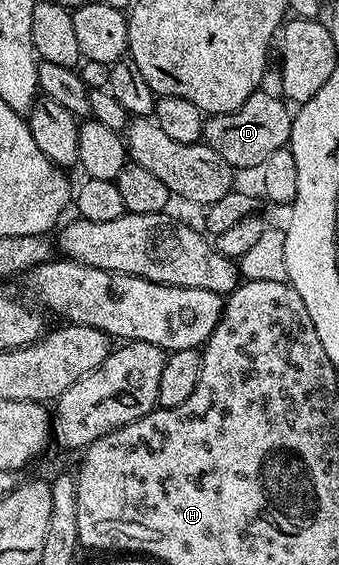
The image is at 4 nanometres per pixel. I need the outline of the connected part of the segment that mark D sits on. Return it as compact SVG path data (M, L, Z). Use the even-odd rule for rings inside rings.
M257 91L228 113L212 113L203 122L202 144L207 145L225 163L229 163L232 170L255 169L258 170L273 155L273 151L284 148L291 140L291 122L293 120L292 110L288 102L282 96L274 97L271 93Z

